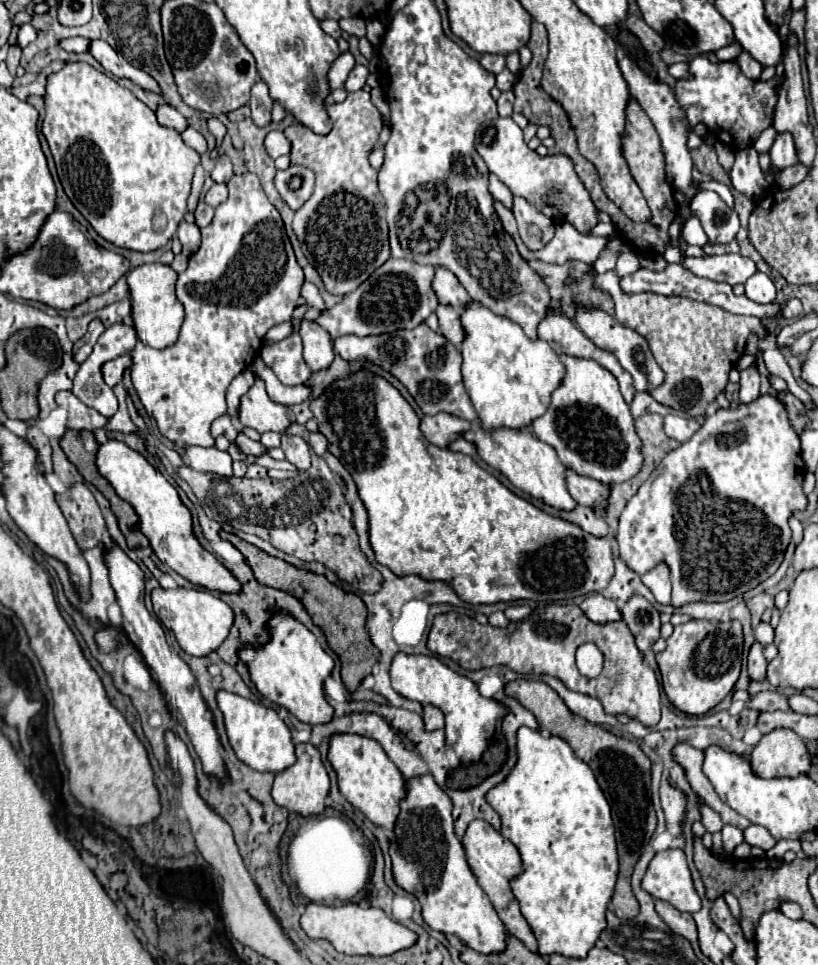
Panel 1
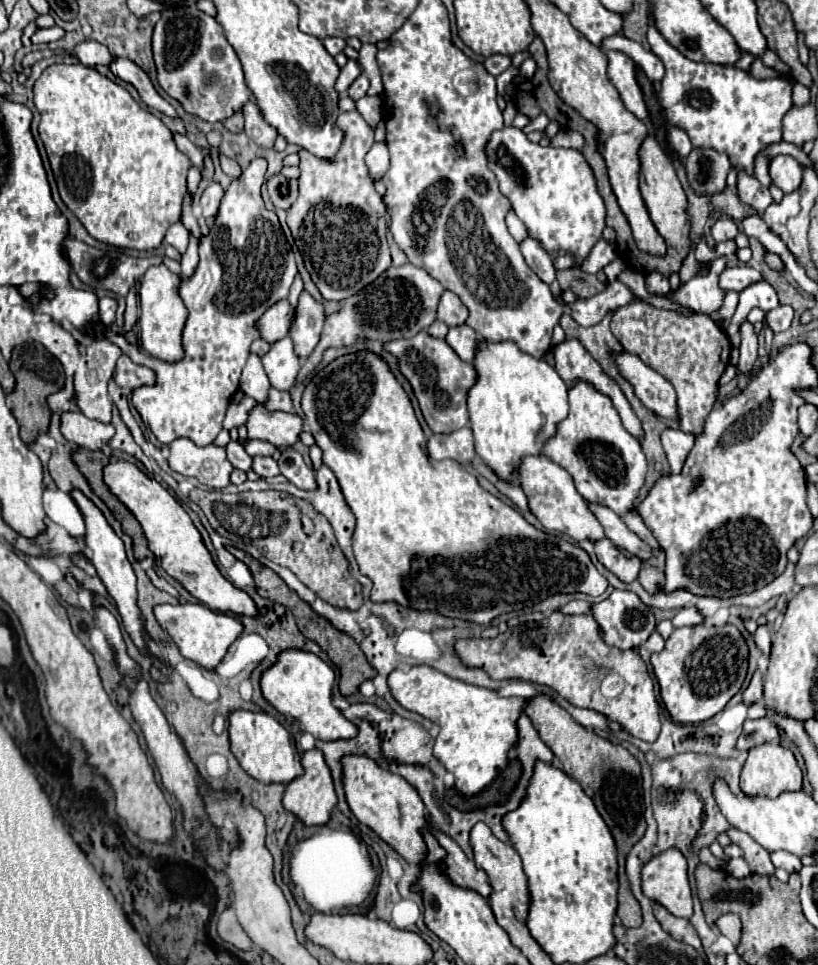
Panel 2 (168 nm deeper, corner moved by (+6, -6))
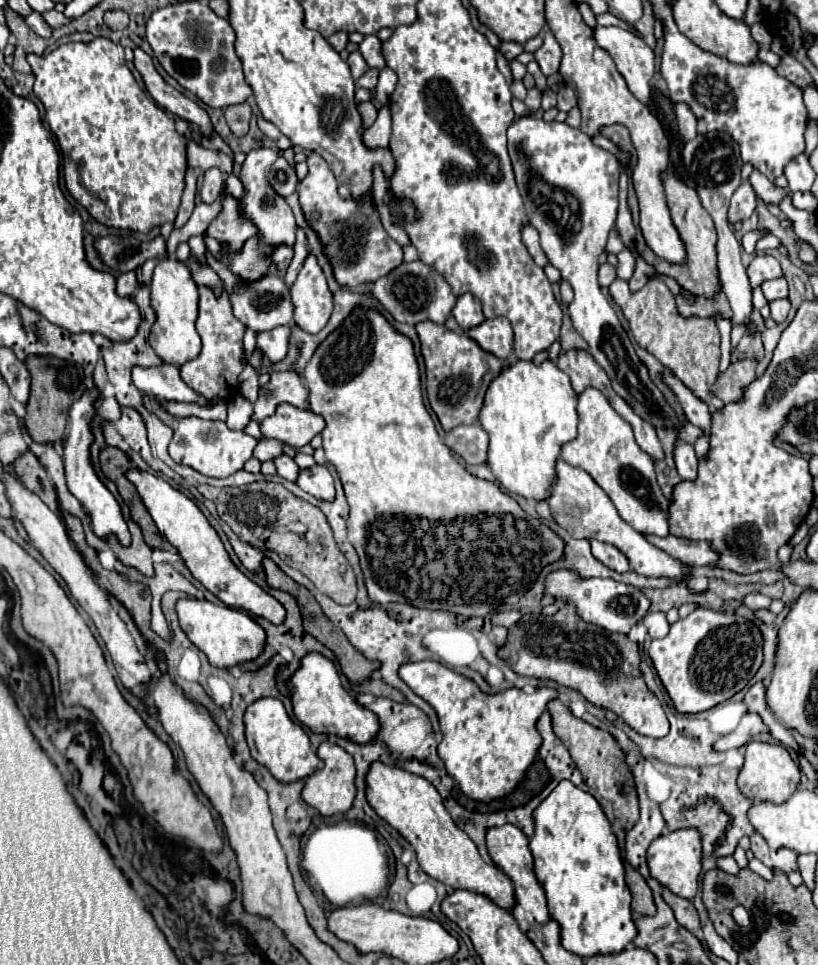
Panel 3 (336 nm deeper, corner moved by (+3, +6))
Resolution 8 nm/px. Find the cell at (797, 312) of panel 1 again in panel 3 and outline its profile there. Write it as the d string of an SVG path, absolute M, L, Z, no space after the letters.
M777 299L777 301L769 301L769 307L771 307L771 317L775 323L781 323L785 321L789 309L791 309L791 303L789 299Z

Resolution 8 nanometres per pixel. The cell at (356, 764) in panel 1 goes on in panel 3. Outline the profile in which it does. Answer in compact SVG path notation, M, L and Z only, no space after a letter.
M373 761L373 765L369 765L369 773L365 775L365 787L369 805L413 845L417 861L429 877L441 881L449 889L469 889L481 893L503 909L513 907L511 879L499 867L481 859L475 843L453 823L451 815L443 807L441 795L429 781L425 781L425 777L405 773L405 769L397 769L395 765Z

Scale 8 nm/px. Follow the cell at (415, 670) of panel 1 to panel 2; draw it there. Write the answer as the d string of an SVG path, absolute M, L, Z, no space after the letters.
M428 665L406 671L394 669L388 685L402 707L420 713L440 727L434 757L456 777L456 789L462 795L474 797L482 793L508 765L508 751L518 745L518 717L528 707L528 699L500 697L496 691L450 679Z

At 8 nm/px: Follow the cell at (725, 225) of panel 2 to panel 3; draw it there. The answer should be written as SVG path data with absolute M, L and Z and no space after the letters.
M743 183L731 197L731 207L729 207L729 221L737 223L737 221L745 221L751 217L751 213L755 211L755 191L749 183Z

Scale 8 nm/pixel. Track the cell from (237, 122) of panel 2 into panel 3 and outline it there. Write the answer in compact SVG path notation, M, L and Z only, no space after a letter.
M239 103L239 105L225 107L225 119L229 123L229 129L237 137L245 137L247 131L249 131L249 121L251 121L251 107L249 107L249 103Z

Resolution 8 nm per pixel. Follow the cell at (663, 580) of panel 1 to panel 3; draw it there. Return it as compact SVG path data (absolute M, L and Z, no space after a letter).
M585 389L579 393L579 405L577 405L577 415L579 415L579 429L577 437L561 447L561 457L575 467L585 469L593 481L609 495L613 505L617 507L621 519L627 519L627 523L639 531L639 533L669 533L667 531L667 509L669 509L669 499L661 493L657 481L655 481L655 469L653 469L653 459L637 445L633 437L633 429L629 429L629 423L609 405L607 397L599 389Z

